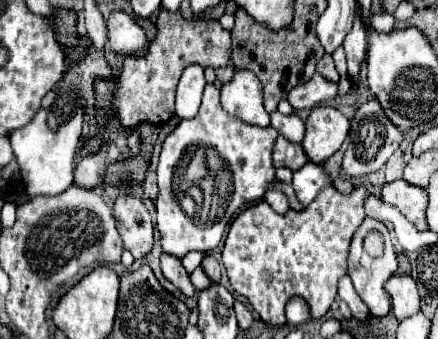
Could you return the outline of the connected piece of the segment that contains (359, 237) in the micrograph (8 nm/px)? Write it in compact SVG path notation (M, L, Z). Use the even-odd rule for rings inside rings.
M365 218L363 220L363 224L357 228L357 232L353 234L353 242L351 242L351 252L349 252L349 276L351 276L351 280L353 280L353 286L355 286L355 292L361 296L361 300L367 304L367 308L369 308L369 314L371 316L377 316L377 318L383 318L383 316L387 316L389 314L389 310L391 310L391 296L387 294L387 290L385 290L385 282L393 276L393 274L397 274L397 256L395 256L395 250L393 250L393 244L391 244L391 236L389 236L389 230L387 230L387 226L383 224L383 222L379 222L379 220L373 220L373 218ZM371 230L379 230L381 234L383 234L383 238L385 238L385 252L383 252L383 256L379 256L379 258L365 258L365 252L363 252L363 238L367 236L367 232L371 232Z

